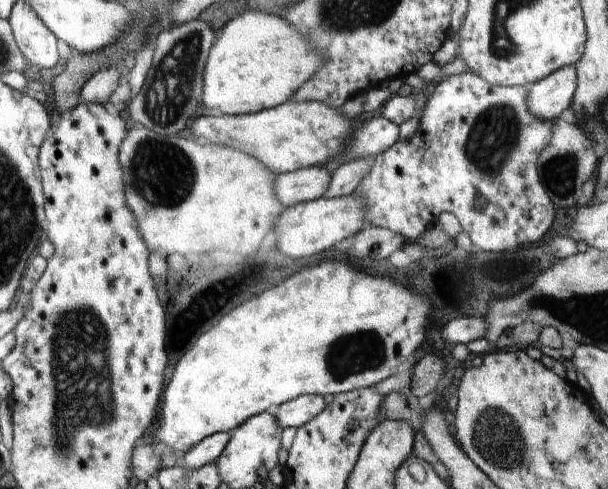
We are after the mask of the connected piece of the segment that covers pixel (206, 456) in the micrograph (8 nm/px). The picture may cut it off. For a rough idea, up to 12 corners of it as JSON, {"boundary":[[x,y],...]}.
{"boundary":[[213,433],[184,455],[185,469],[215,463],[230,433]]}

